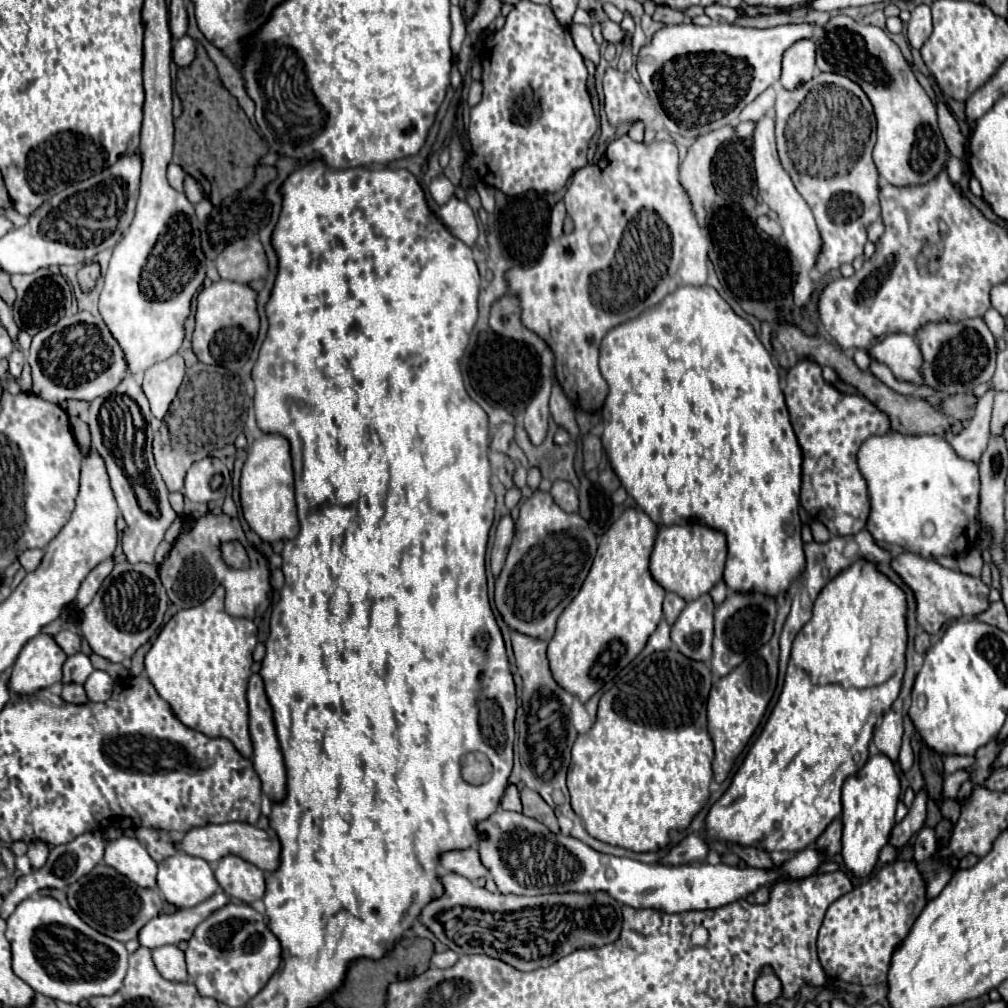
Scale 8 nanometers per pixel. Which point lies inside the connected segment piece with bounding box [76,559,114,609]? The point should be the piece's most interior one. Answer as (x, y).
(91, 584)

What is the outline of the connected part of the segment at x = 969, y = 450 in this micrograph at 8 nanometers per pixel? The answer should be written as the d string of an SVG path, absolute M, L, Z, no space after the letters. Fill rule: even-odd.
M994 391L982 395L976 405L976 415L970 419L964 431L960 435L946 435L948 443L952 445L956 455L960 455L960 459L968 459L970 463L980 465L980 455L984 453L984 447L988 447L988 439L990 439L992 399L994 399Z

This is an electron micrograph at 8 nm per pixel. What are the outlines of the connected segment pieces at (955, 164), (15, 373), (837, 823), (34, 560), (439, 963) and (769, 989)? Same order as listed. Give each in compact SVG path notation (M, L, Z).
M951 156L948 160L947 173L950 180L959 184L964 173L964 162L961 158Z
M14 349L14 353L8 357L8 365L10 365L10 373L16 381L20 381L20 375L22 375L22 367L24 367L24 355Z
M834 819L828 829L822 833L822 837L816 841L816 847L824 855L836 855L842 849L842 819Z
M28 549L28 551L24 551L20 557L18 557L18 561L20 561L20 565L26 569L26 571L34 571L38 565L40 565L40 559L44 557L44 551L42 549Z
M444 951L444 953L436 953L434 957L432 957L432 965L436 965L436 967L450 967L450 965L454 965L458 961L458 955L454 953L454 951Z
M764 967L762 975L760 975L758 981L756 981L756 989L754 989L756 1001L766 1005L766 1003L778 999L780 993L782 993L782 985L780 985L778 977L774 975L774 971L772 971L770 967Z

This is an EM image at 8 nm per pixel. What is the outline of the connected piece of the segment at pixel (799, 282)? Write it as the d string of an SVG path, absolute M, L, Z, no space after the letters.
M770 115L756 121L752 141L754 141L752 153L754 153L754 167L756 167L756 185L758 185L760 197L772 211L776 211L778 221L784 229L786 239L788 239L788 251L798 265L798 277L794 283L794 301L796 301L796 305L806 305L814 287L816 287L814 281L808 277L808 271L814 267L814 261L818 257L822 241L820 241L814 217L810 213L810 207L806 205L802 195L796 191L790 175L780 165L780 159L776 153L776 141L774 141L774 119Z

